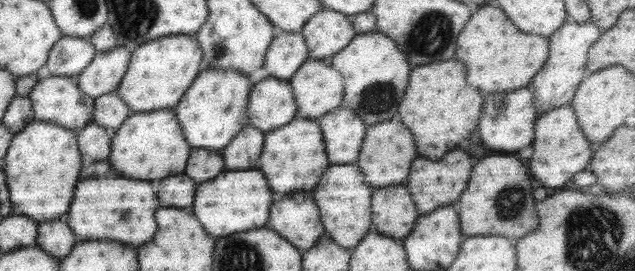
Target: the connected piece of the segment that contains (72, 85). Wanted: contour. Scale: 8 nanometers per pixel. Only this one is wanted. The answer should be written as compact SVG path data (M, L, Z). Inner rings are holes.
M43 74L28 97L30 98L34 120L36 121L60 125L66 129L74 130L77 134L92 123L95 99L82 93L73 77Z

